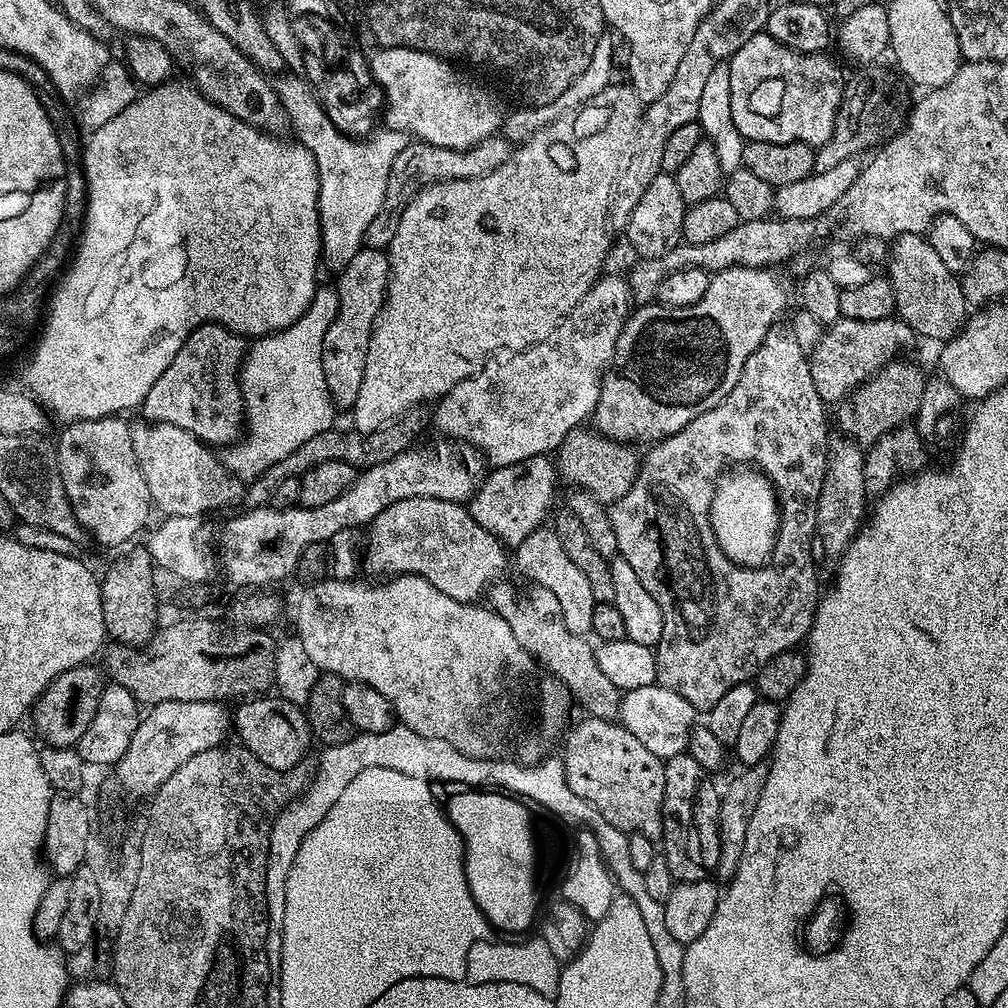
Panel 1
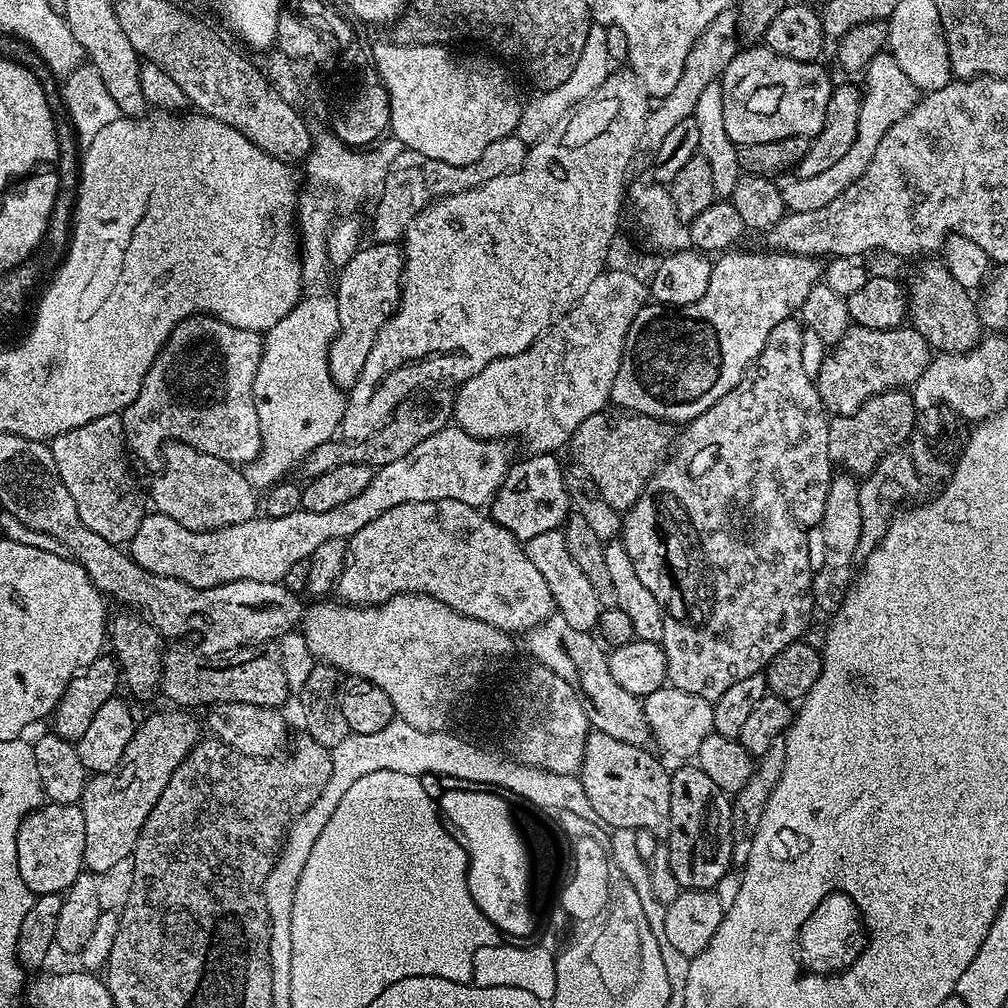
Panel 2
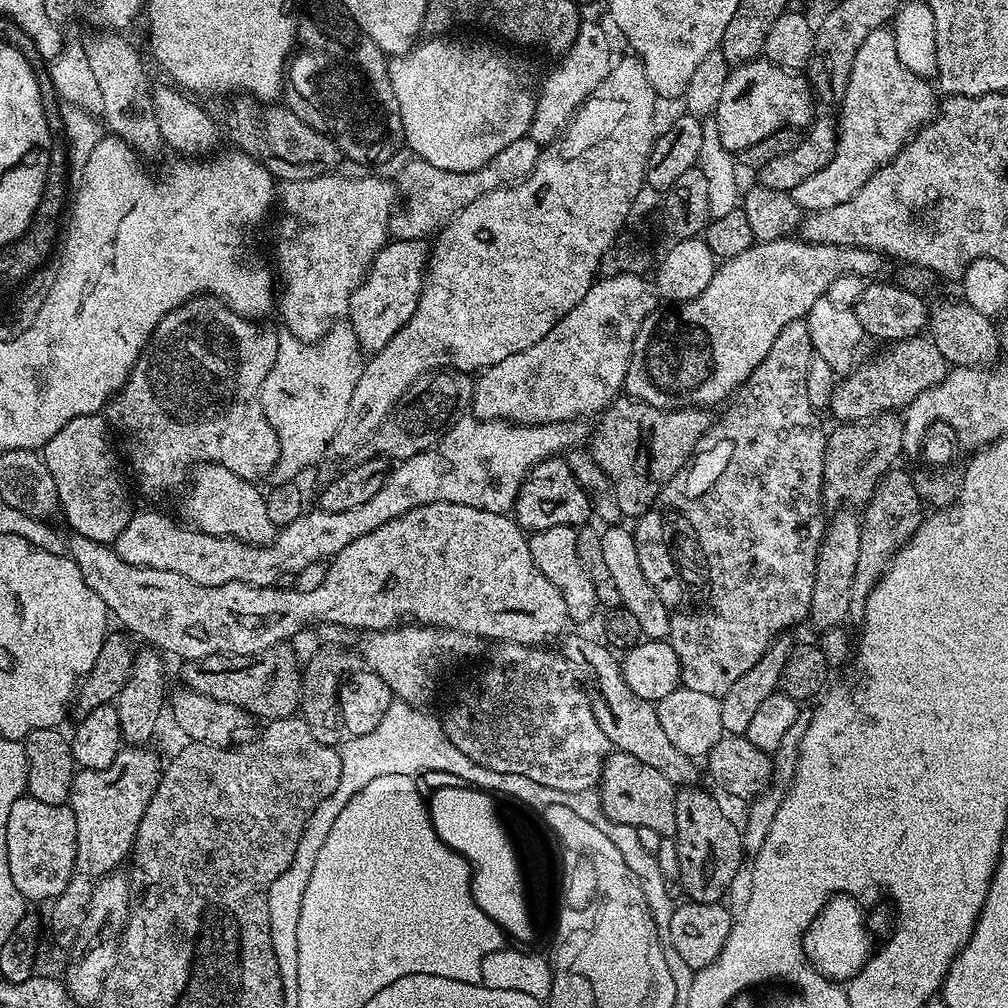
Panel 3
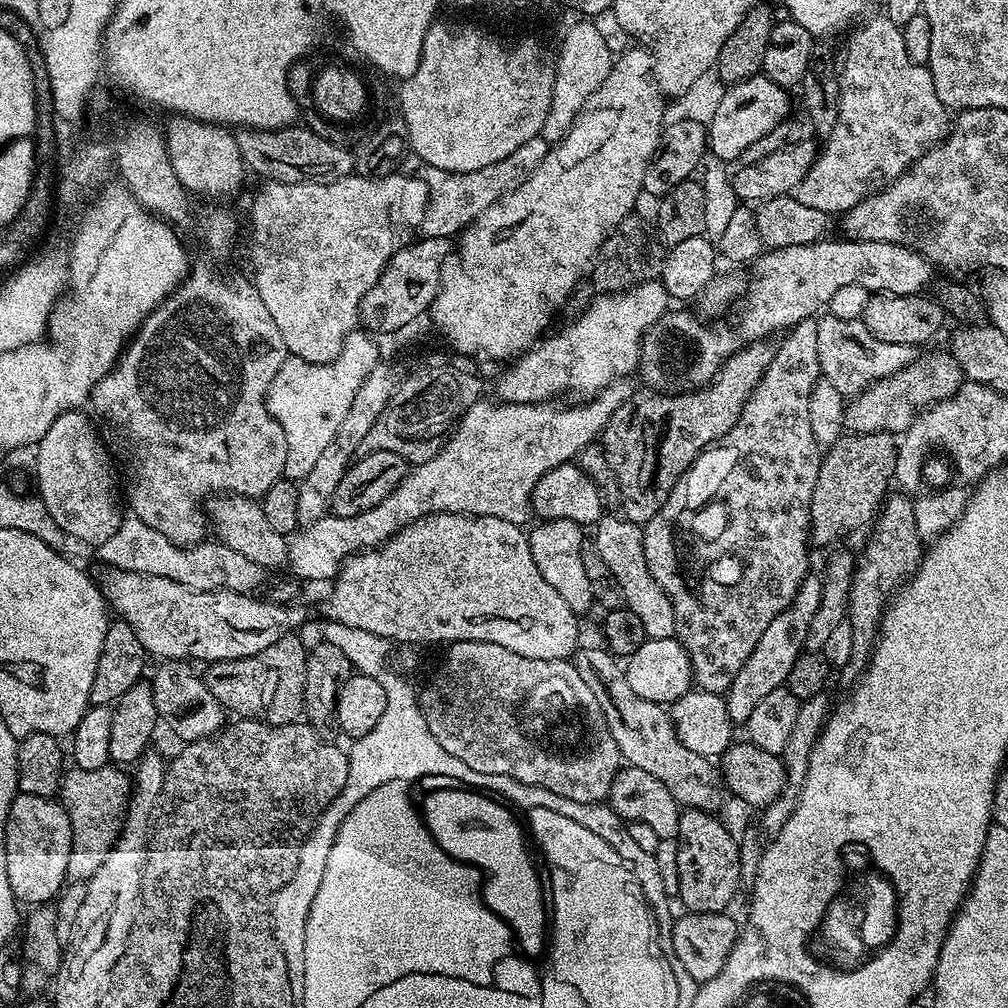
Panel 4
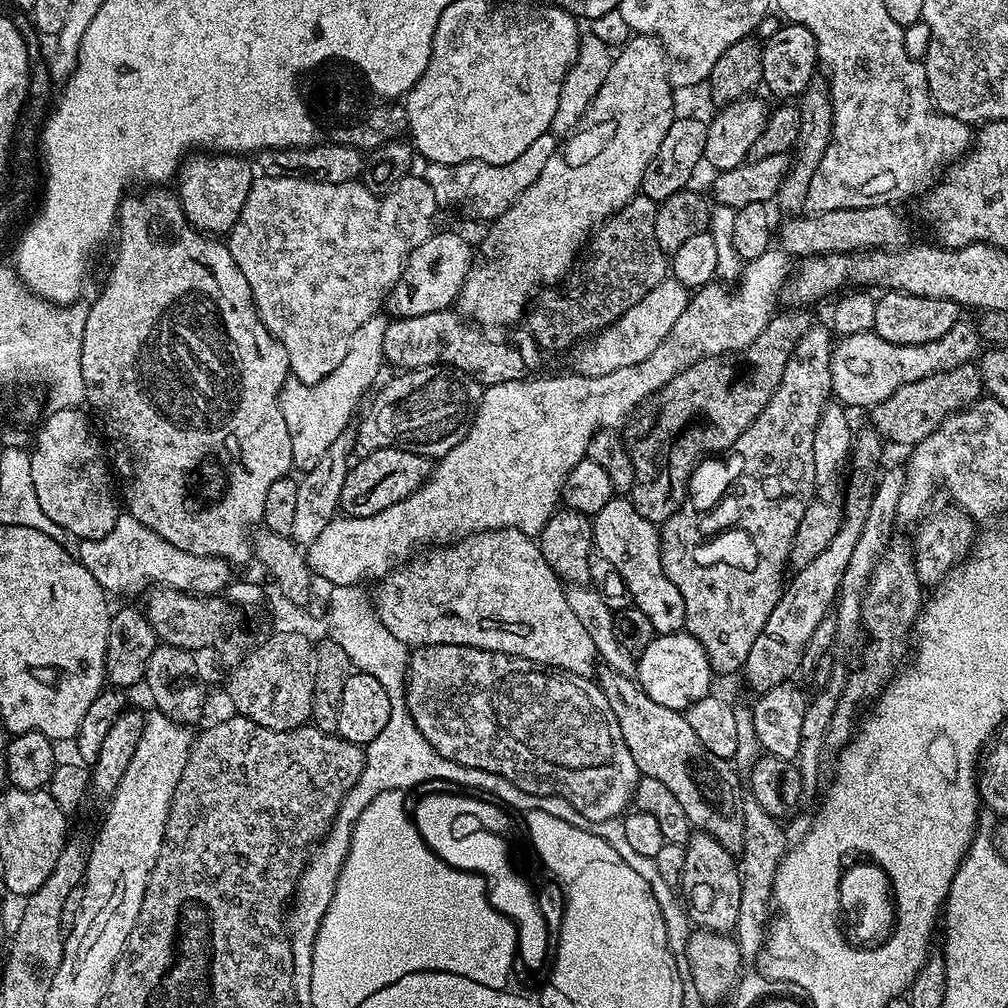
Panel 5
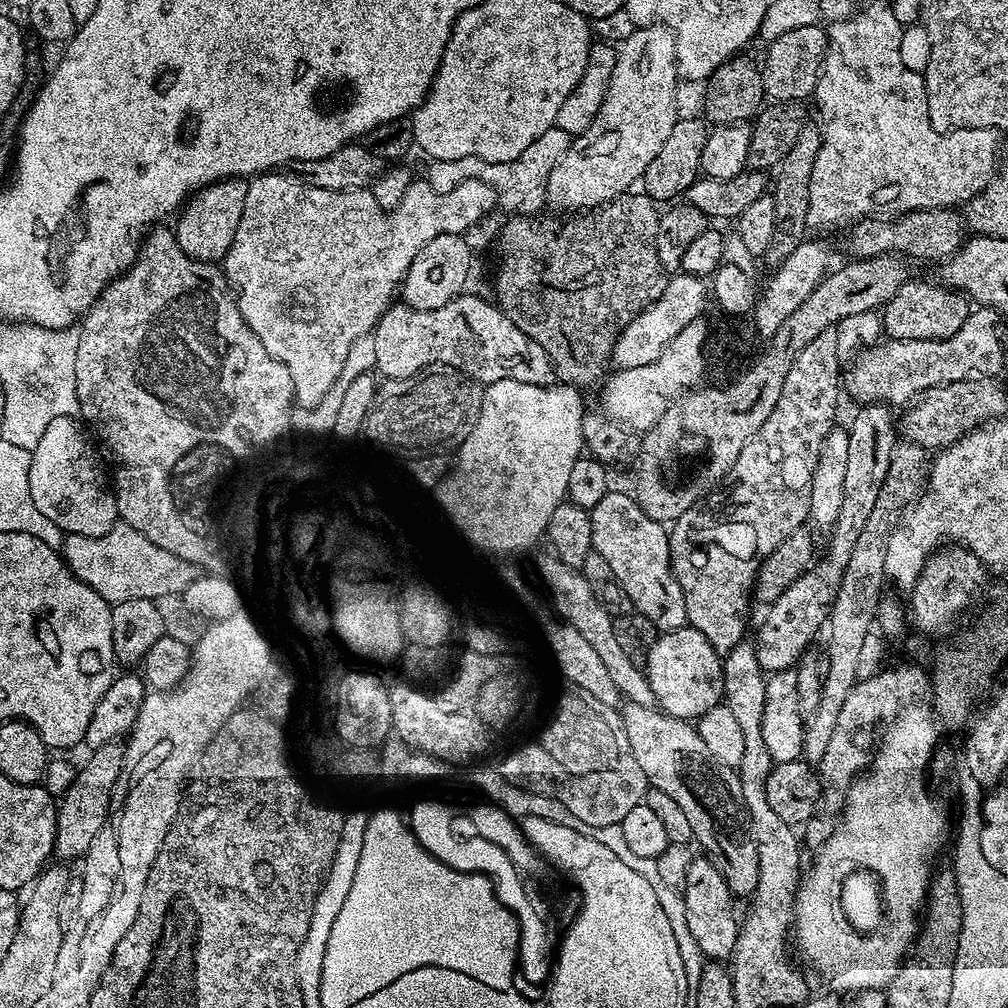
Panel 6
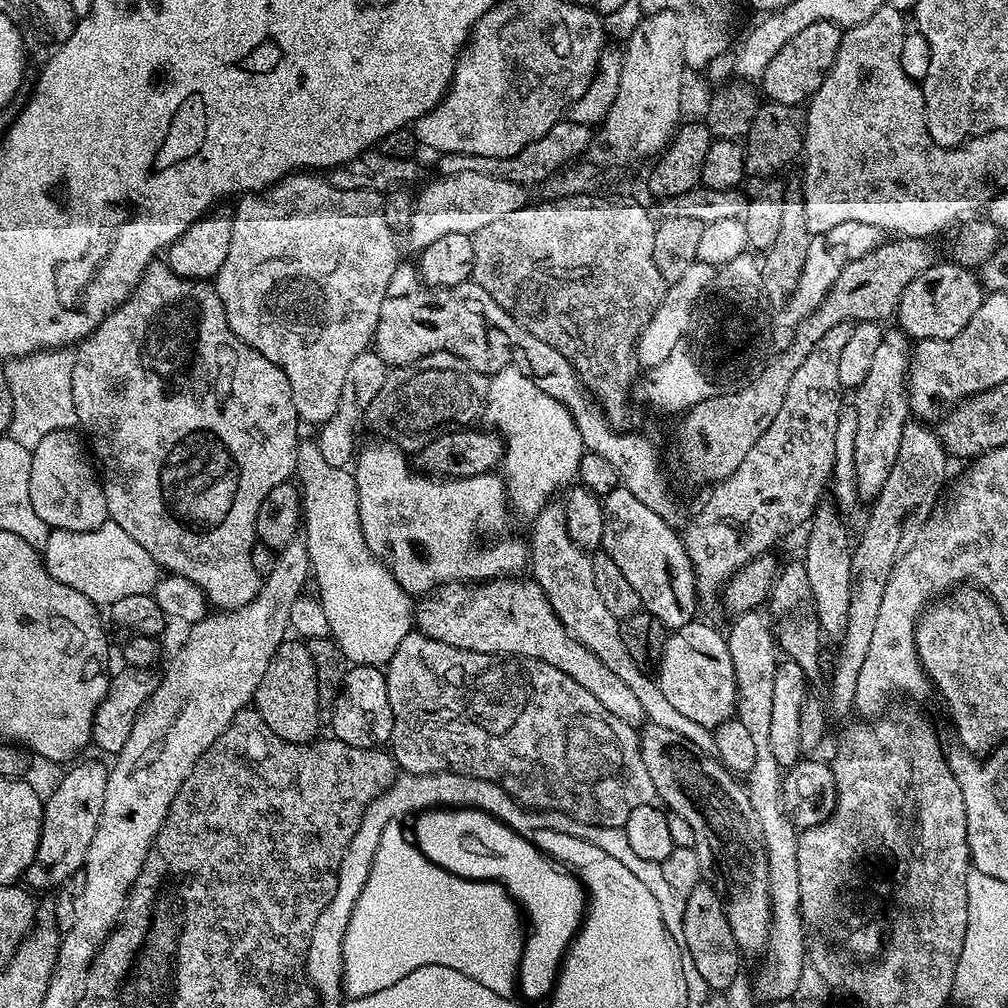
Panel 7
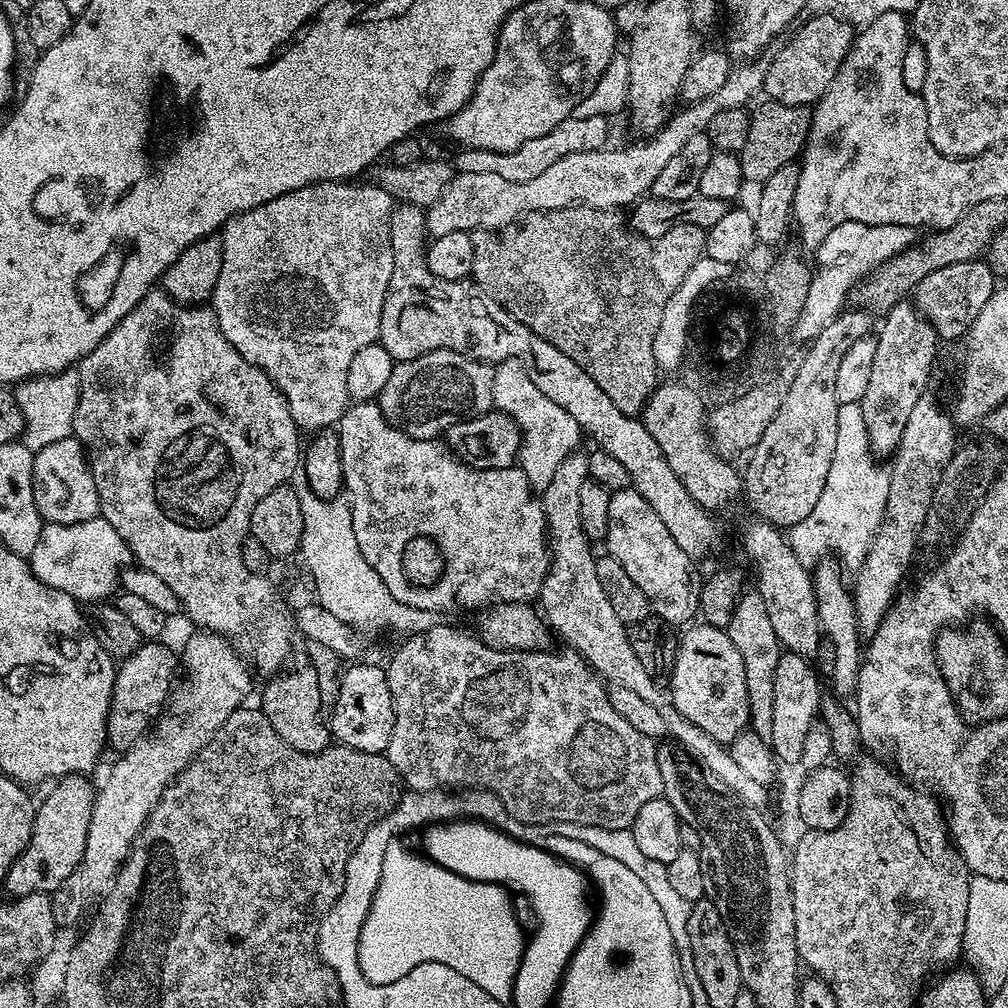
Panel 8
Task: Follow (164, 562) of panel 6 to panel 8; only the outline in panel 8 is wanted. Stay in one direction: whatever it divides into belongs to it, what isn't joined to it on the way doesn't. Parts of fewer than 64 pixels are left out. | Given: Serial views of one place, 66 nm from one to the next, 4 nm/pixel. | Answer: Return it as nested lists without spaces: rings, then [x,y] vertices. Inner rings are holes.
[[[99,515],[86,522],[73,524],[45,523],[40,529],[30,563],[32,573],[46,586],[62,590],[78,602],[104,602],[117,591],[122,569],[132,559],[133,554],[127,542],[121,538],[118,530],[114,530],[114,526],[110,526],[110,522]]]

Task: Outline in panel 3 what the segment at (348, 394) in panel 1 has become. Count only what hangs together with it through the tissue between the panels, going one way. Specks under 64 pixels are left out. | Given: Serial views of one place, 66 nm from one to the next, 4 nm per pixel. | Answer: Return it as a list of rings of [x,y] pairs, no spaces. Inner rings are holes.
[[[389,239],[372,260],[364,279],[352,291],[346,319],[351,324],[361,353],[375,354],[398,334],[414,314],[420,292],[424,288],[424,273],[428,263],[429,245],[424,240]]]

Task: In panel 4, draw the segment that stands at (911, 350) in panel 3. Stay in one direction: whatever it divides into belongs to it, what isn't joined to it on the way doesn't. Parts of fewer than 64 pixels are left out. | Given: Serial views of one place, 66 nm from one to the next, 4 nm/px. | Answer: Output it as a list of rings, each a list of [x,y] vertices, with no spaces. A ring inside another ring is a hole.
[[[951,351],[917,355],[902,370],[871,384],[865,392],[851,397],[844,406],[844,427],[849,433],[890,432],[903,434],[921,412],[950,398],[965,383],[964,371],[952,357]]]

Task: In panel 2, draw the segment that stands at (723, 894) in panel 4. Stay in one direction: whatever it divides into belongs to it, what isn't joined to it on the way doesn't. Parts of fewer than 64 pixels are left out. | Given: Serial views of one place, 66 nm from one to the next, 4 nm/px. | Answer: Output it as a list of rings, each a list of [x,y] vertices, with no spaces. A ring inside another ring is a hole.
[[[684,762],[671,773],[670,832],[666,839],[670,870],[678,878],[681,889],[717,887],[732,862],[732,802],[700,767]]]

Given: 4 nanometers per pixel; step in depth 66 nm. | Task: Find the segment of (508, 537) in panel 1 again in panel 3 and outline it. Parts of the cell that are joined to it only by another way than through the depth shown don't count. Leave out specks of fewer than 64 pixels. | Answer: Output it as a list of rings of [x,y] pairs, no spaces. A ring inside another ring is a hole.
[[[549,456],[528,471],[516,495],[514,519],[525,533],[550,530],[550,526],[584,526],[593,519],[592,501],[578,486],[578,478],[570,474],[570,466],[560,456]]]

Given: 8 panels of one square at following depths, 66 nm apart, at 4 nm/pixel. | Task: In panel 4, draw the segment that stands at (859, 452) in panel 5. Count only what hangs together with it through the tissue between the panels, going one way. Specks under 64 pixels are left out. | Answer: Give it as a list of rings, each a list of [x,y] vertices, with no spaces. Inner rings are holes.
[[[808,575],[802,586],[798,586],[798,594],[794,594],[790,606],[786,606],[786,610],[782,610],[782,614],[778,614],[778,618],[774,618],[770,626],[766,626],[762,638],[758,638],[758,646],[754,646],[750,658],[746,658],[742,670],[734,674],[734,682],[724,696],[726,714],[730,714],[733,725],[747,725],[750,714],[758,707],[758,702],[762,702],[762,698],[766,698],[770,690],[778,690],[789,683],[800,653],[804,651],[806,630],[810,630],[810,621],[818,610],[818,602],[822,602],[823,585],[824,581],[819,575]]]

